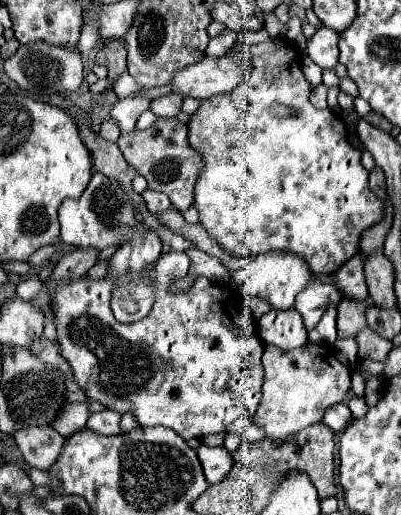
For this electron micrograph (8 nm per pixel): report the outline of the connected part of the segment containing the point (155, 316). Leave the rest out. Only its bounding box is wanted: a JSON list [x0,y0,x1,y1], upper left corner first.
[53,252,263,440]

